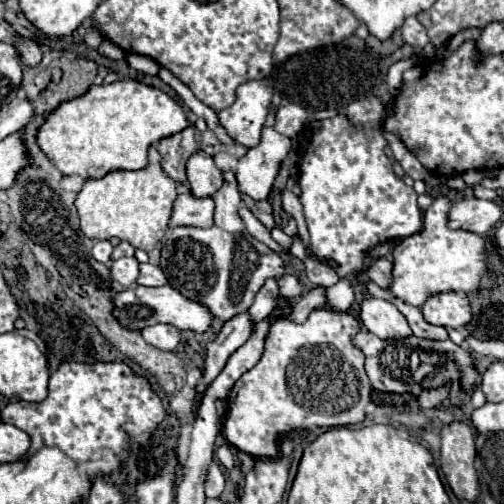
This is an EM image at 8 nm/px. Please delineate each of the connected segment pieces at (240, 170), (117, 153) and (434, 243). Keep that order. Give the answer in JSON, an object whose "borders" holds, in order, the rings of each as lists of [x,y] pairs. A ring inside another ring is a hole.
{"borders":[[[[265,127],[261,143],[247,151],[237,165],[237,183],[241,195],[251,197],[253,201],[263,201],[269,197],[275,175],[281,161],[291,149],[291,139],[277,133],[273,127]]],[[[135,79],[93,85],[85,95],[61,103],[43,123],[37,143],[63,175],[99,179],[111,171],[147,167],[149,145],[191,127],[185,107],[167,93]]],[[[447,195],[437,197],[423,215],[423,229],[417,235],[405,237],[393,249],[393,285],[389,291],[413,307],[423,307],[425,299],[437,293],[475,293],[479,291],[483,273],[491,273],[485,251],[487,255],[493,251],[493,235],[485,237],[465,229],[451,229],[449,211],[453,203],[455,199]]]]}

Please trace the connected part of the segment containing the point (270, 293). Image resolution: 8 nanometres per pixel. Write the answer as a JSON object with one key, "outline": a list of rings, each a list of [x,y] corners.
{"outline":[[[267,279],[265,285],[259,289],[259,293],[255,295],[253,305],[249,307],[249,315],[253,319],[253,323],[265,319],[267,315],[271,315],[271,311],[275,309],[279,299],[279,289],[277,289],[277,281],[275,279]]]}

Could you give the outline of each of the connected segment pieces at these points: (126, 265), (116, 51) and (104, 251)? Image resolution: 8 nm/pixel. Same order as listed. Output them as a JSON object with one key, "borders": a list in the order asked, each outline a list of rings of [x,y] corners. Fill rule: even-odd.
{"borders":[[[[121,257],[113,261],[113,267],[111,267],[113,281],[129,287],[131,283],[137,281],[137,275],[139,275],[139,261],[135,257]]],[[[103,41],[101,45],[99,45],[99,49],[97,49],[101,55],[105,55],[105,57],[109,57],[109,59],[113,59],[113,61],[119,61],[119,59],[123,59],[123,57],[119,57],[121,55],[121,49],[115,45],[115,43],[111,43],[111,41]]],[[[97,241],[91,249],[91,255],[93,259],[97,259],[99,263],[109,263],[111,259],[111,251],[113,251],[113,245],[109,241]]]]}

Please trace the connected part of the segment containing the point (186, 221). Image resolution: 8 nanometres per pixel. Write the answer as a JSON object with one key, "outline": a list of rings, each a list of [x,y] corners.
{"outline":[[[183,191],[173,207],[171,227],[173,225],[193,225],[193,227],[211,227],[213,225],[213,199],[195,197],[191,191]]]}

